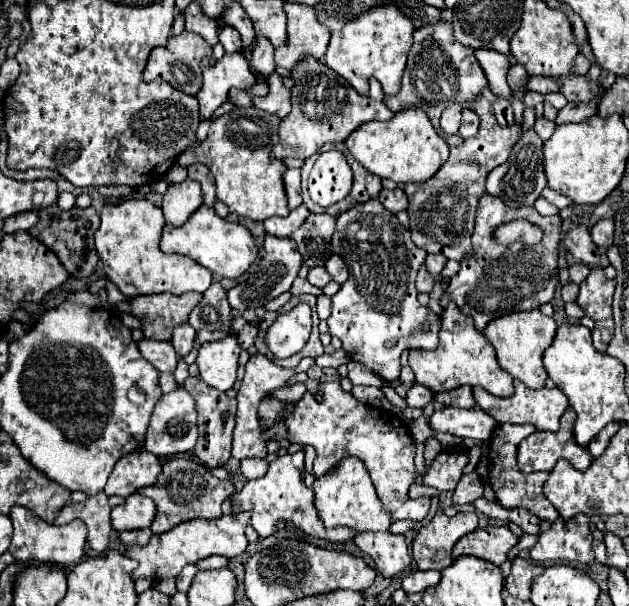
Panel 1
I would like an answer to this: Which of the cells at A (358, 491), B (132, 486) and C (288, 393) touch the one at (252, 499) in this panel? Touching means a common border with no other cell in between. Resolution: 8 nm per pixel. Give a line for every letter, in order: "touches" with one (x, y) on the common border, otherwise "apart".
A: touches (321, 521)
B: apart
C: apart

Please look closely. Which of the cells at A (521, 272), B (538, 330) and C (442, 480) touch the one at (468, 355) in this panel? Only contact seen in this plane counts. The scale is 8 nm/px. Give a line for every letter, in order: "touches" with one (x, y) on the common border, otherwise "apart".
A: touches (464, 315)
B: touches (496, 356)
C: apart

